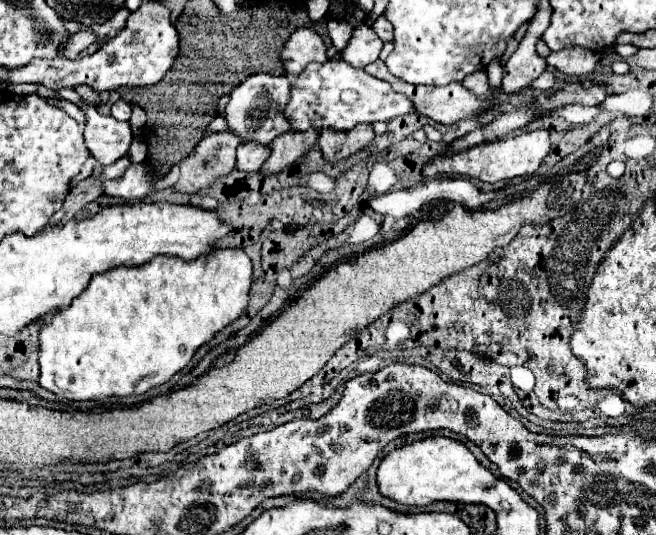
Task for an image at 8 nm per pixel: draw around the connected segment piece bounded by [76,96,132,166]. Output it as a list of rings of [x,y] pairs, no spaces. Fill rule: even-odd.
[[[80,96],[76,98],[76,106],[80,106],[88,118],[84,140],[90,154],[104,166],[114,164],[118,158],[126,156],[132,142],[130,124],[98,114],[98,110],[92,104],[86,104]]]

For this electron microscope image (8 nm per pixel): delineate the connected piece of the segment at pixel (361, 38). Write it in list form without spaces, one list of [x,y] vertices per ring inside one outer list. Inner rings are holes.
[[[358,24],[354,28],[350,44],[342,52],[342,60],[346,60],[354,68],[364,68],[364,66],[372,64],[374,60],[378,60],[382,46],[384,46],[384,42],[372,32],[370,26]]]

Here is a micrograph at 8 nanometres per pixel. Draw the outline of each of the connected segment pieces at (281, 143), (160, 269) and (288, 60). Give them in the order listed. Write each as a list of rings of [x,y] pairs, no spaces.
[[[304,130],[304,132],[286,132],[284,136],[278,136],[268,144],[270,156],[262,164],[260,174],[278,174],[284,170],[290,170],[292,164],[304,156],[310,146],[314,146],[318,140],[318,132]]]
[[[216,250],[212,252],[208,258],[198,258],[198,260],[190,260],[184,262],[180,258],[170,258],[170,256],[156,256],[152,262],[144,264],[144,266],[136,266],[136,268],[126,268],[126,266],[118,266],[112,270],[106,270],[102,274],[92,276],[88,288],[76,296],[76,300],[72,300],[72,304],[60,312],[54,314],[50,324],[44,324],[40,330],[40,386],[54,392],[56,396],[64,398],[64,400],[72,400],[72,402],[82,402],[82,400],[102,400],[108,396],[132,396],[132,394],[144,394],[146,390],[160,386],[164,382],[168,382],[176,372],[184,370],[186,364],[192,360],[192,356],[196,354],[196,350],[210,342],[220,330],[224,330],[228,324],[232,324],[234,320],[238,320],[246,306],[248,306],[248,294],[250,294],[250,286],[252,286],[252,262],[250,258],[244,254],[244,250]]]
[[[298,28],[286,40],[280,58],[284,74],[294,76],[300,74],[310,62],[326,60],[326,46],[318,42],[318,34],[312,28]]]

